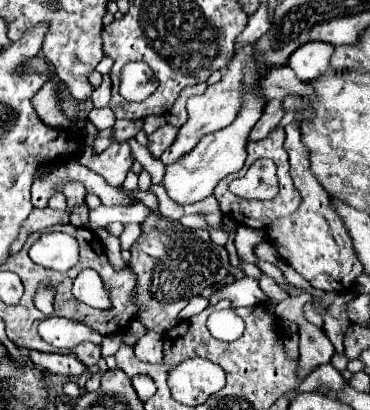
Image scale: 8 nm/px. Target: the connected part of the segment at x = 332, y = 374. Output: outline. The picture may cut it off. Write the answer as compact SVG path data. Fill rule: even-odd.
M324 364L324 366L318 366L310 372L310 376L302 382L306 386L306 392L314 392L318 386L328 386L330 390L338 392L338 388L344 386L344 378L340 376L340 372L332 366L332 364Z

